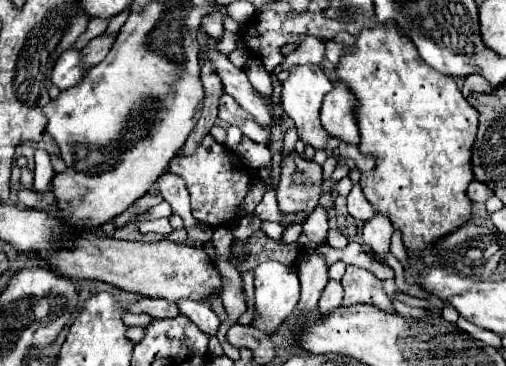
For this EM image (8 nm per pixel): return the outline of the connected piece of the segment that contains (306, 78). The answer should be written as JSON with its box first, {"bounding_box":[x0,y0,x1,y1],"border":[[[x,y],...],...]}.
{"bounding_box":[281,65,333,151],"border":[[[295,65],[295,71],[289,75],[289,79],[283,83],[283,91],[281,91],[281,101],[283,101],[283,111],[295,121],[299,139],[307,145],[317,149],[327,151],[327,141],[331,135],[325,133],[321,121],[319,121],[319,109],[321,109],[321,101],[323,97],[331,91],[333,83],[327,79],[327,75],[323,73],[323,69],[319,65]]]}

